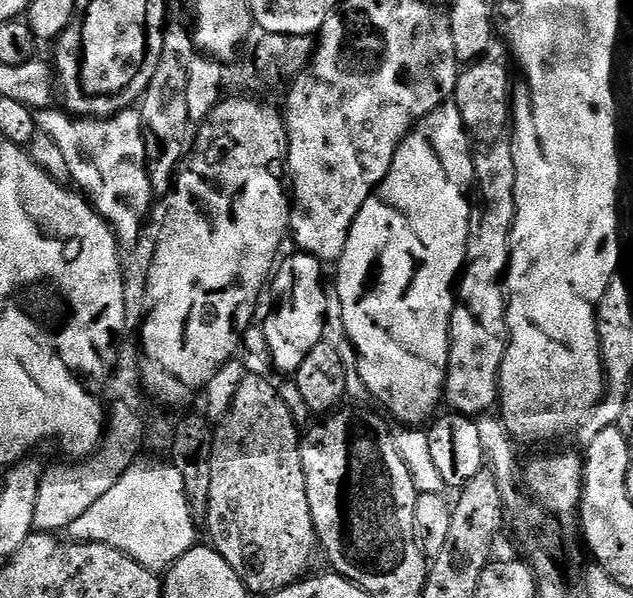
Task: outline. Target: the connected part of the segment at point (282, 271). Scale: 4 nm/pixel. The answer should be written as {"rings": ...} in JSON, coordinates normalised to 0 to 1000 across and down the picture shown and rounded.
{"rings":[[[468,420],[453,436],[439,443],[431,462],[431,482],[441,493],[434,523],[414,543],[425,572],[428,612],[438,624],[466,625],[472,614],[494,592],[504,575],[512,574],[517,555],[517,488],[510,483],[512,443],[488,425]]]}

